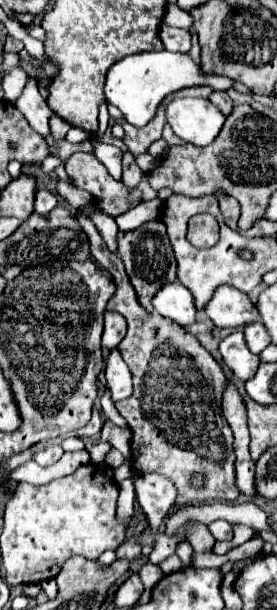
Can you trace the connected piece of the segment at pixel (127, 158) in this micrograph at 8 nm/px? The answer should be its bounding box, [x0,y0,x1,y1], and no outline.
[121,152,143,188]

